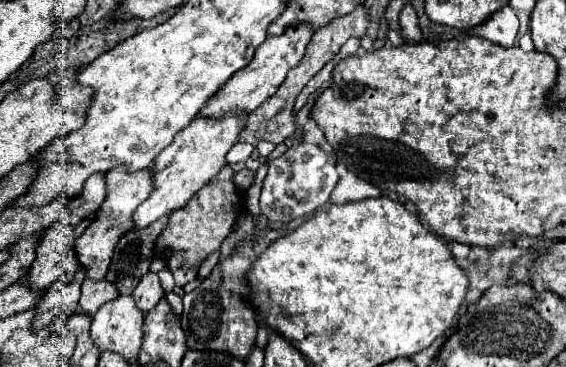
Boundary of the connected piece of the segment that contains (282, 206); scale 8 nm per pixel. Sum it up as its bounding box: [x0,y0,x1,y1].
[259,144,339,222]

